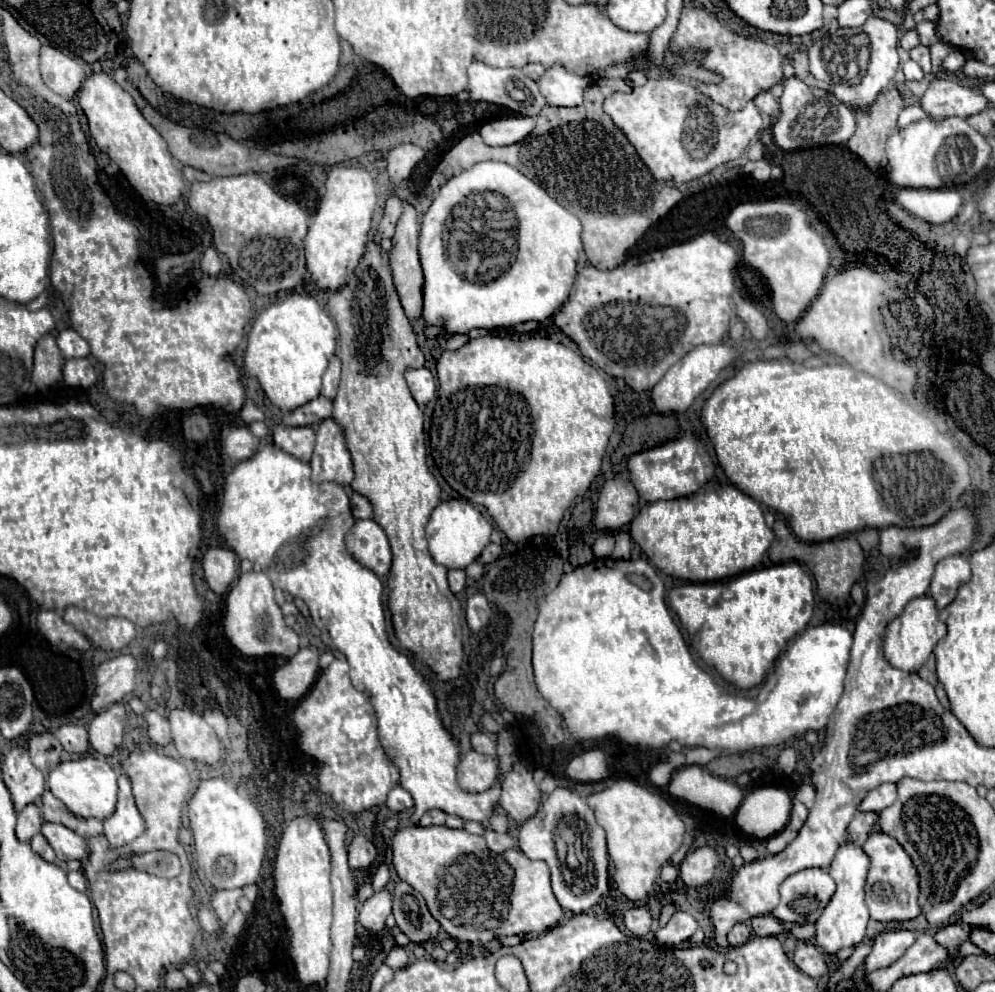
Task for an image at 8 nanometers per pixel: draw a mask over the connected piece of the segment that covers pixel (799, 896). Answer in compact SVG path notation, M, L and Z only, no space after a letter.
M821 868L791 874L779 888L781 902L773 916L791 924L815 924L835 892L833 878Z

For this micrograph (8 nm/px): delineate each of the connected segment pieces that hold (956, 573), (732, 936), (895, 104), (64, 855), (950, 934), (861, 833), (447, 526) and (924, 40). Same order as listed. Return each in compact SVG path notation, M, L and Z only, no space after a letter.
M951 556L935 564L935 574L931 578L929 596L935 600L937 610L943 610L953 602L961 582L967 582L971 576L971 566L967 556Z
M735 924L731 930L729 930L729 934L727 934L727 942L731 944L731 946L741 946L741 944L745 944L747 940L751 938L751 928L747 926L747 924Z
M893 88L875 100L875 106L871 110L857 110L855 120L857 120L857 130L849 138L847 148L857 154L871 170L885 166L887 156L885 156L885 142L893 134L897 116L903 110L903 98L901 94Z
M45 822L41 826L41 834L47 838L47 842L51 842L51 848L61 862L83 860L87 856L87 842L63 824Z
M951 924L947 928L941 928L935 934L935 938L937 938L939 944L947 946L949 950L955 950L963 940L969 938L969 934L967 934L967 926L963 926L963 924Z
M857 812L855 818L851 820L845 836L851 838L851 840L855 840L859 846L863 846L863 842L865 842L867 836L869 836L869 832L871 832L873 826L877 824L877 818L879 818L879 816L877 816L875 812Z
M443 500L439 506L431 512L431 518L427 522L427 546L437 564L443 564L447 568L467 568L481 550L491 542L491 522L467 500Z
M921 20L921 22L917 22L915 30L917 30L917 34L919 34L919 42L921 42L923 46L931 46L931 44L935 44L935 42L939 40L935 28L937 28L935 22L929 22L929 20Z

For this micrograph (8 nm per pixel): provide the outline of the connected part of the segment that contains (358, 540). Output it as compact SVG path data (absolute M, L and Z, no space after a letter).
M355 520L345 536L349 554L377 576L387 576L391 568L391 548L383 528L375 520Z

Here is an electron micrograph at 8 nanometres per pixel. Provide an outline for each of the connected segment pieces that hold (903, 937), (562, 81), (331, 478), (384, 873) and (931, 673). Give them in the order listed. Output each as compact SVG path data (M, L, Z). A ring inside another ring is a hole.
M895 930L895 932L883 932L873 940L871 954L867 956L865 970L873 972L879 968L891 966L895 960L899 960L905 950L915 942L915 934L909 930Z
M563 66L549 68L539 80L539 92L549 106L579 106L587 86L587 78L571 74Z
M329 418L323 420L317 430L317 446L311 458L313 482L335 482L349 486L353 482L353 464L345 446L343 430Z
M381 863L372 875L371 886L373 886L375 892L379 892L387 886L387 882L389 882L389 868Z
M931 654L931 658L925 662L925 666L917 672L923 680L927 680L927 682L931 682L933 686L937 684L937 676L935 676L935 656Z

